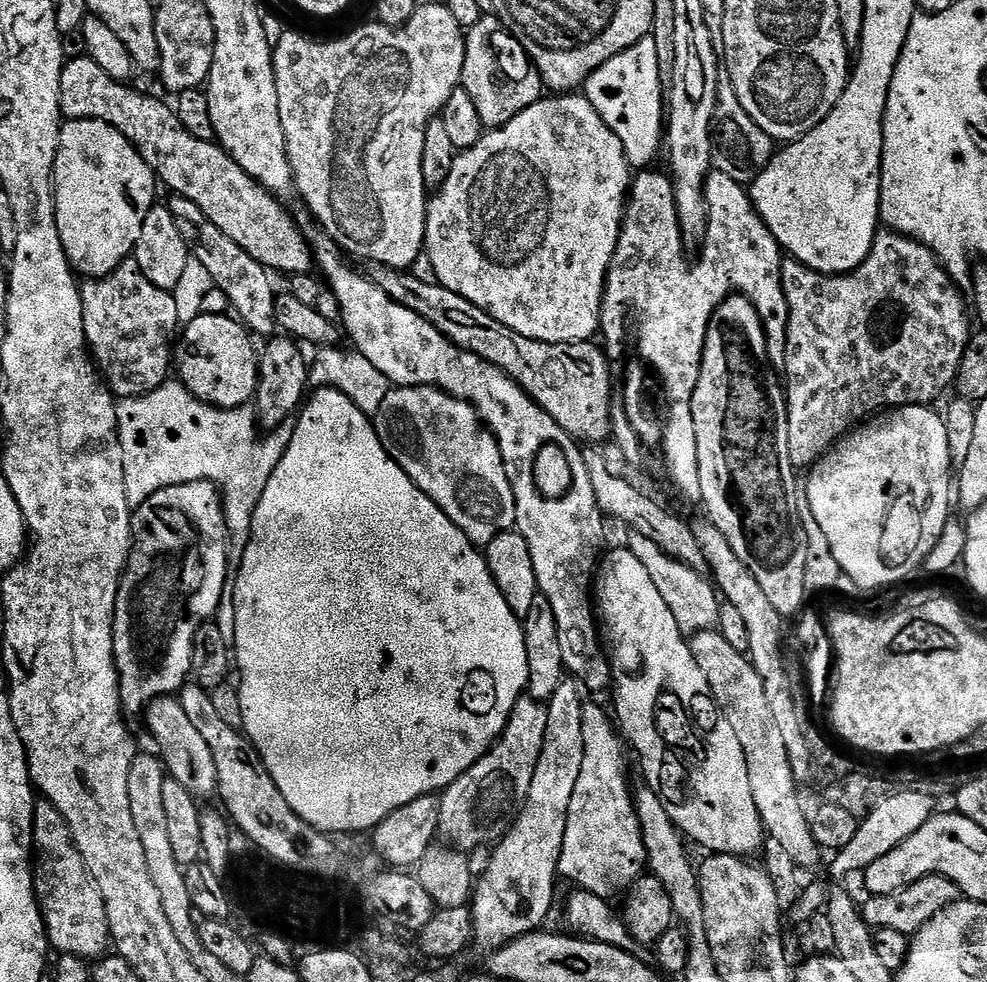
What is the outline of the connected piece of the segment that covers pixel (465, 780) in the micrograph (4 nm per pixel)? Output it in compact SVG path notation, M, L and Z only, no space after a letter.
M525 694L514 706L508 716L504 733L492 745L492 749L479 760L466 774L459 776L449 788L445 788L440 796L440 831L451 847L469 854L476 846L495 845L512 828L512 823L520 816L526 798L530 794L530 782L534 782L534 770L538 766L538 758L542 754L542 742L546 738L546 722L548 721L547 703L533 700Z

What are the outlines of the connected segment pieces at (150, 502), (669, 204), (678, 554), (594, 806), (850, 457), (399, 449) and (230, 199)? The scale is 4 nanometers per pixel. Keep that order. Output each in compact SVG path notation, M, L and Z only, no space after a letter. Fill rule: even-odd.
M199 480L198 482L166 486L162 490L158 490L158 494L146 498L146 502L135 505L132 514L132 542L132 553L128 559L128 565L124 567L124 577L121 578L118 586L118 598L114 610L114 658L116 659L116 673L120 679L120 706L129 717L136 716L139 712L141 715L152 701L171 697L173 694L179 693L180 689L189 683L190 677L193 675L192 659L196 645L196 629L201 624L209 623L213 619L211 616L219 610L220 603L223 600L225 603L226 589L230 584L230 568L228 572L230 537L224 517L224 497L221 489L211 484L209 480Z
M644 170L633 179L632 187L628 193L628 203L624 210L624 222L620 226L620 237L618 238L618 246L614 250L614 258L608 267L608 277L604 283L604 301L600 307L600 330L599 335L604 336L602 341L603 347L606 349L609 357L615 358L624 352L624 308L628 312L632 312L632 320L636 323L636 344L640 347L639 359L643 361L649 369L652 368L660 375L660 380L664 383L664 392L668 395L668 425L664 428L664 464L668 467L668 476L672 479L672 484L685 496L688 500L694 502L700 500L700 479L698 478L698 438L694 434L694 418L692 417L692 399L694 398L694 388L698 386L698 374L700 373L700 363L704 357L704 347L706 346L706 334L708 327L712 321L712 316L716 312L716 308L723 300L725 294L739 294L744 296L758 310L760 320L764 323L764 333L766 334L766 342L768 343L768 359L773 365L783 365L786 358L786 338L788 337L788 303L786 302L786 294L782 290L782 266L785 257L782 255L782 249L779 242L774 238L774 234L770 234L770 230L766 226L766 222L762 222L762 218L756 213L756 207L752 205L752 198L749 189L745 185L734 182L734 178L730 178L726 174L715 170L709 172L708 181L704 183L704 193L706 194L706 202L708 203L708 233L702 245L702 253L708 259L708 268L714 275L709 278L708 284L718 291L724 292L692 292L692 268L688 265L684 240L680 237L680 223L678 222L678 210L676 209L676 199L674 198L674 186L672 185L671 175L660 172L652 172L656 170Z
M588 446L583 449L583 454L586 470L590 474L590 482L594 486L594 498L605 517L612 519L613 516L614 519L621 520L626 527L633 528L631 531L635 535L650 538L650 542L657 544L675 560L681 560L682 563L697 570L705 567L702 546L698 546L698 538L694 538L691 523L687 519L684 521L682 517L675 516L671 512L671 507L664 508L650 502L650 498L646 498L635 483L619 477L618 474L610 473L603 451Z
M592 702L585 703L582 710L582 770L574 786L574 798L570 798L570 810L566 818L566 838L560 855L559 875L570 880L577 889L595 896L613 898L632 887L640 879L648 864L648 848L644 844L644 832L636 813L633 785L628 785L628 764L624 761L626 744L604 708Z
M912 404L909 408L893 408L883 414L876 414L867 422L852 429L843 438L836 441L815 464L808 476L808 511L814 514L814 522L822 526L822 534L826 534L826 542L830 542L830 550L838 562L841 573L848 576L860 588L888 588L891 584L900 584L907 576L921 571L924 559L934 550L938 538L942 538L942 530L949 522L952 504L954 508L954 465L950 458L950 442L946 442L946 426L944 417L939 411L931 412L931 407L923 404Z
M432 386L389 387L378 414L374 417L376 433L382 446L406 470L419 486L477 546L487 546L498 534L515 529L516 499L506 474L502 450L496 436L488 429L476 409L466 400Z
M80 54L77 60L69 59L62 70L60 79L60 114L65 121L101 120L114 130L118 130L142 154L142 158L156 175L157 181L168 188L173 188L176 196L189 199L198 206L206 218L222 230L222 234L231 239L237 246L242 246L255 262L273 273L308 274L314 268L314 252L308 248L308 240L300 233L296 220L280 205L281 197L268 191L260 184L219 143L202 138L194 138L186 126L176 117L176 109L171 103L163 104L152 96L143 96L131 83L110 78L98 62L94 62L87 54Z

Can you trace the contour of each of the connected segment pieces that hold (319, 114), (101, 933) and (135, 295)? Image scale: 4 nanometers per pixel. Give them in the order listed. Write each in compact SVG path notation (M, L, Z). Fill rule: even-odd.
M444 2L421 3L410 18L410 22L406 22L402 28L394 29L379 22L371 23L362 25L357 32L352 32L341 40L328 40L325 44L320 40L311 40L300 32L285 31L284 37L272 50L272 65L278 86L278 110L282 118L282 130L286 138L286 150L292 167L292 183L295 191L298 190L304 195L309 210L316 215L317 222L328 231L327 239L349 257L357 256L360 260L369 260L369 265L408 270L424 252L430 199L422 178L422 146L426 142L424 131L431 120L437 119L443 113L446 102L450 102L450 94L454 94L454 90L461 87L466 32L458 26L454 14L450 14L448 5Z
M40 802L36 805L34 826L34 875L36 900L44 915L44 928L48 931L48 943L57 953L81 958L100 958L110 948L110 926L106 914L106 902L102 890L90 874L76 840L72 836L66 818L54 805Z
M129 258L122 261L108 276L85 279L80 284L80 297L90 355L113 397L145 396L165 384L169 379L168 367L171 369L174 364L174 341L178 336L172 294L154 286L154 282L142 274L135 258Z

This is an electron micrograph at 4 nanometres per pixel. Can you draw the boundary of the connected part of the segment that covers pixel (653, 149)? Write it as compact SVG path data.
M652 35L639 40L634 46L622 50L610 62L603 64L586 85L588 101L598 110L602 122L618 134L618 142L622 142L622 150L626 150L626 158L629 165L636 170L644 170L656 160L656 155L661 155L662 145L666 140L666 88L660 83L660 71L658 70L658 46Z

